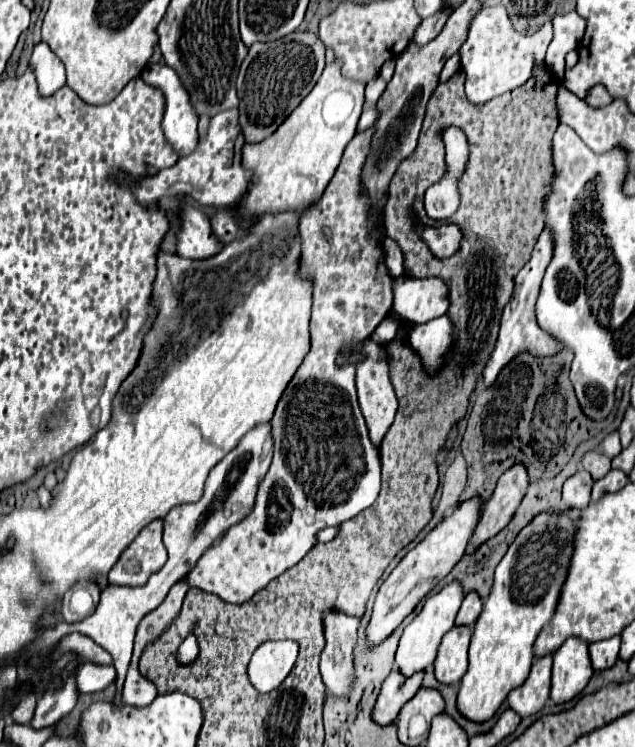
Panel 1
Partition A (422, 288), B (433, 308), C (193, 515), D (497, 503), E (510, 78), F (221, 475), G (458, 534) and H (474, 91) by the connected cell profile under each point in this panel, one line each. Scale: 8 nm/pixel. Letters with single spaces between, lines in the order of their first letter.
A B
C F
D
E H
G

